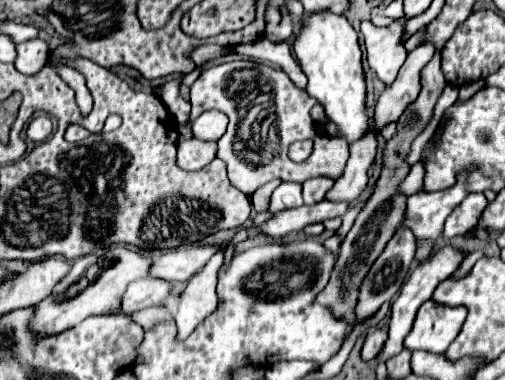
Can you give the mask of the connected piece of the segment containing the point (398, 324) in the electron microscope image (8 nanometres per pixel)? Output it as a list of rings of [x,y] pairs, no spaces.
[[[446,246],[446,248],[438,250],[436,254],[432,254],[430,260],[426,260],[424,264],[420,264],[420,266],[412,272],[412,276],[408,278],[408,282],[402,286],[400,296],[398,296],[398,298],[394,300],[394,304],[392,304],[392,314],[390,314],[392,318],[390,318],[390,328],[388,328],[388,340],[384,342],[384,348],[380,350],[380,354],[376,356],[376,362],[386,362],[388,358],[396,356],[396,354],[404,348],[404,338],[406,338],[408,332],[412,330],[412,322],[416,320],[418,308],[420,308],[428,298],[432,298],[432,292],[436,290],[436,286],[438,286],[442,280],[450,278],[450,274],[460,266],[460,262],[464,260],[464,256],[466,256],[464,252]]]

